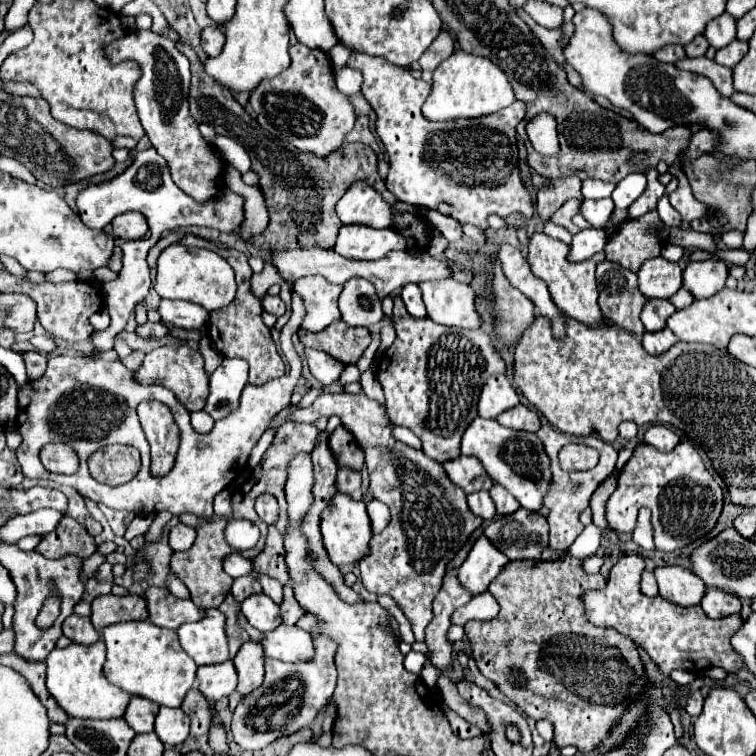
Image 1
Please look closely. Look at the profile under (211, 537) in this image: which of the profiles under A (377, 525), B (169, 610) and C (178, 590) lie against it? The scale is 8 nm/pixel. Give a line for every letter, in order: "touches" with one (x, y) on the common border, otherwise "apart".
A: apart
B: touches (196, 604)
C: touches (182, 581)

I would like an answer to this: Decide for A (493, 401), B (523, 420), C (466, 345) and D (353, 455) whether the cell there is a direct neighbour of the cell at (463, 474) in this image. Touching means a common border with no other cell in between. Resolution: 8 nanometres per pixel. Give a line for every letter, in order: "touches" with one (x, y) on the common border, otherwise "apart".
A: apart
B: apart
C: touches (451, 459)
D: apart

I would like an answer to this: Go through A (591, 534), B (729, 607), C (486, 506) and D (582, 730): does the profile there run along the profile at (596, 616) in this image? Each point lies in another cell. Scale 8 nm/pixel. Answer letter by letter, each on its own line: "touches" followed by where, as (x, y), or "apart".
A: apart
B: touches (715, 618)
C: apart
D: touches (603, 626)

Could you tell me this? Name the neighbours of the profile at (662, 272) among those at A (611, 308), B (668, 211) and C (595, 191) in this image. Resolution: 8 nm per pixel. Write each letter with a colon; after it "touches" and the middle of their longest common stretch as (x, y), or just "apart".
A: touches (639, 289)
B: apart
C: apart

